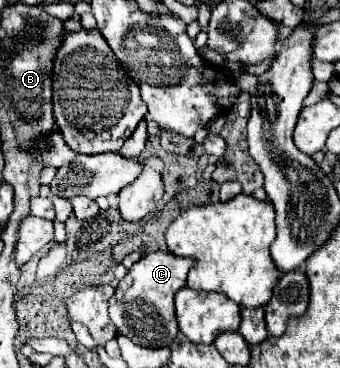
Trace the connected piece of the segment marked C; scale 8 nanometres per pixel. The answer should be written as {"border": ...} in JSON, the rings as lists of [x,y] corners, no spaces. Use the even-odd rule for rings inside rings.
{"border":[[[151,252],[135,262],[127,276],[119,282],[113,298],[109,300],[109,314],[115,328],[131,342],[145,348],[163,348],[177,336],[177,320],[173,298],[185,286],[187,274],[193,268],[193,258],[177,258],[171,252]]]}

